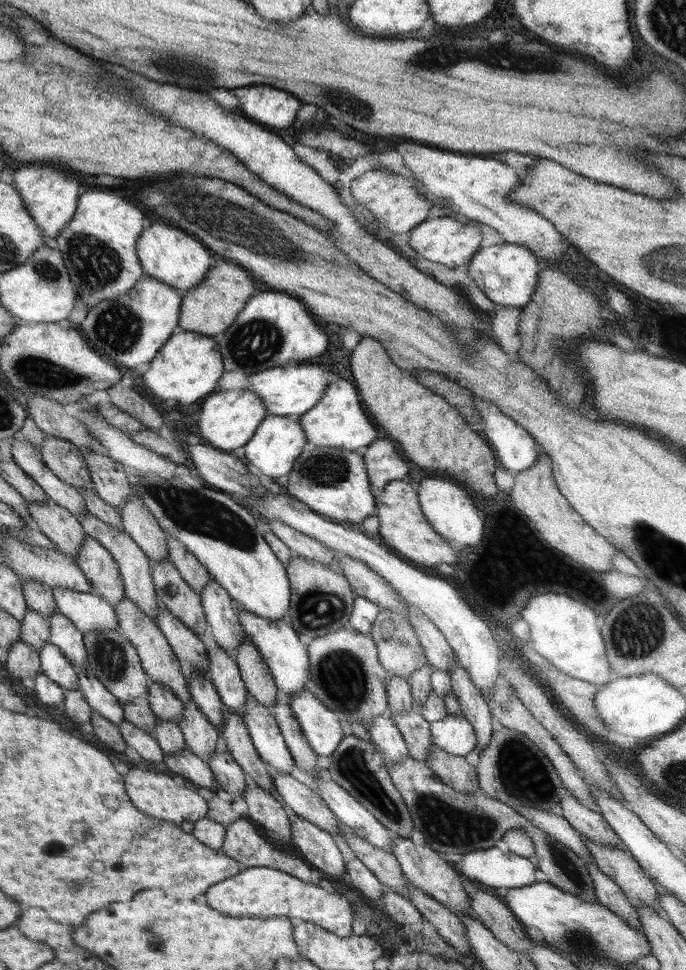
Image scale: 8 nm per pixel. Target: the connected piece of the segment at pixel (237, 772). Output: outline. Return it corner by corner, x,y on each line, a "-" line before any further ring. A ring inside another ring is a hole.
219,748
207,762
212,769
221,788
232,794
240,796
246,790
246,773
244,769
232,758
228,750

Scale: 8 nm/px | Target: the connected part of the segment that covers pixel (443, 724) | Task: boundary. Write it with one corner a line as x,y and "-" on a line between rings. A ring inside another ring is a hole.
449,714
442,720
429,723
429,729
431,730
432,742
450,755
466,756
468,752
472,752
472,750
474,750
477,743
472,724
470,724
462,714

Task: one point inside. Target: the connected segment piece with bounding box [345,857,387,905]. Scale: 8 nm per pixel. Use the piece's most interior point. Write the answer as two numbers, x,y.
365,881

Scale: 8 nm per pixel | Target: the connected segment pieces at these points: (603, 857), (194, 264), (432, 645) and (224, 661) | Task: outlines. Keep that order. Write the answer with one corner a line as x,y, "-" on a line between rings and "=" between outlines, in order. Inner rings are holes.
585,836
581,837
590,849
594,864
622,889
635,907
637,904
649,906
668,921
667,912
661,907
654,882
642,871
630,852
624,852
615,846
596,844
=
154,224
144,229
138,242
138,255
143,265
144,275
153,276
156,280
175,288
180,295
196,288
204,280
208,269
217,262
216,255
208,252
198,238
188,236
166,224
=
409,605
406,618
412,623
419,636
428,663
438,670
450,673
451,668
457,664
457,660
455,652
440,629
418,607
413,605
=
218,645
207,648
207,653
209,668
205,676
213,682
220,700
233,712
242,715
248,692
235,659

